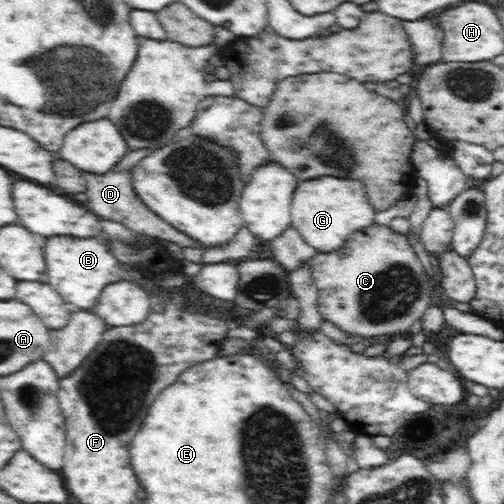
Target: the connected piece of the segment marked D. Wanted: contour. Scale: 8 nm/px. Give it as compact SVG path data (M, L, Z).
M128 148L124 156L120 158L116 165L106 173L96 174L81 170L82 178L84 179L84 187L80 190L84 194L84 202L87 208L92 212L106 218L106 220L114 220L124 223L130 229L141 234L156 235L162 240L169 240L178 244L180 247L191 247L204 249L202 244L191 240L190 236L185 236L174 225L166 222L166 219L160 218L155 212L152 212L136 195L131 187L131 168L141 159L144 158L150 150Z

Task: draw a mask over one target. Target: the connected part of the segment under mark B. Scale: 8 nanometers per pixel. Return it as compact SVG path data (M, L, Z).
M48 237L45 240L44 255L46 268L40 280L52 285L73 309L92 310L106 285L133 277L133 272L126 272L123 265L115 260L114 253L98 238Z

